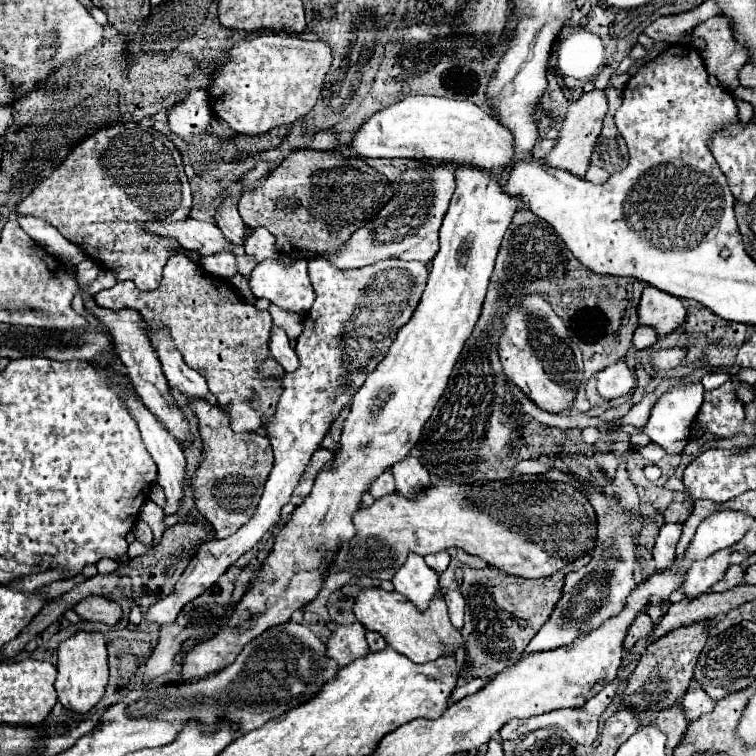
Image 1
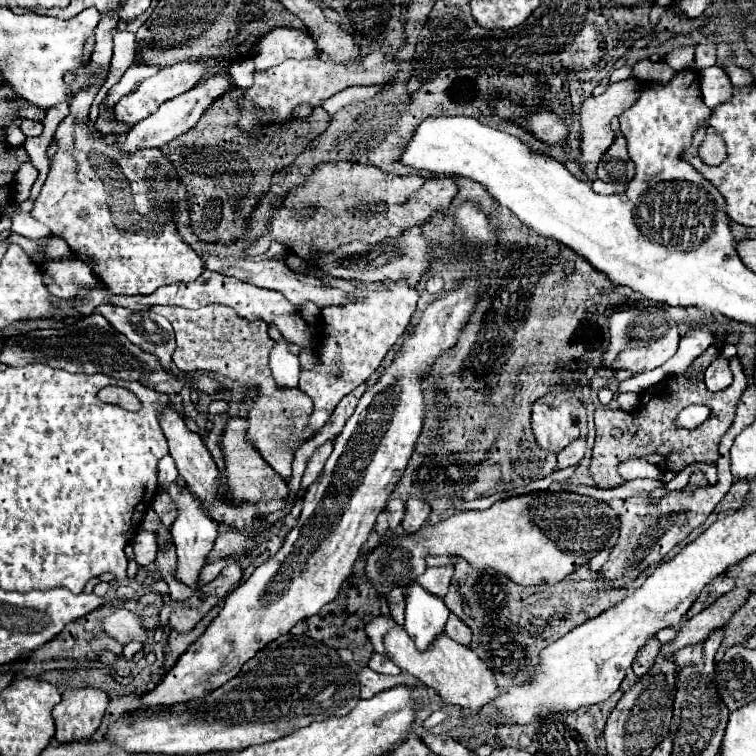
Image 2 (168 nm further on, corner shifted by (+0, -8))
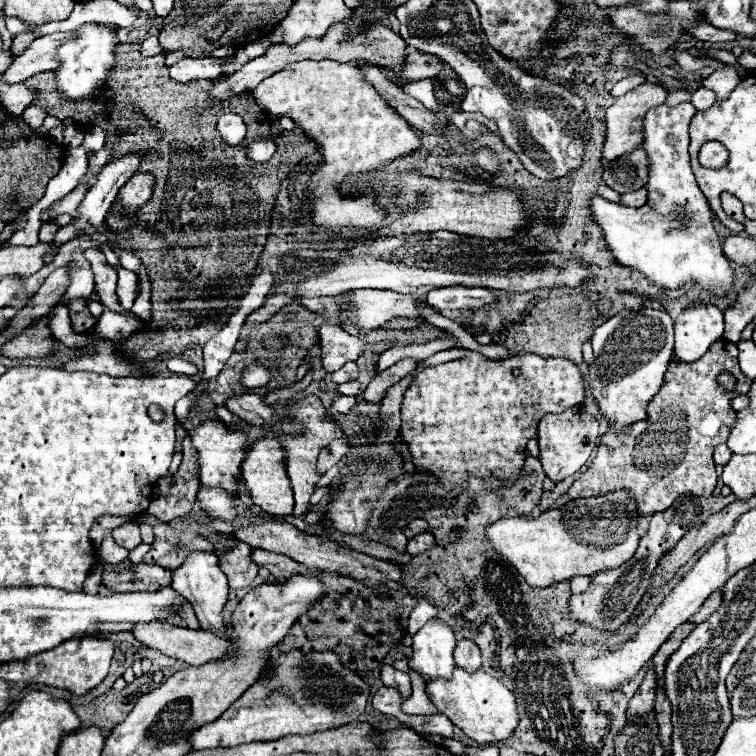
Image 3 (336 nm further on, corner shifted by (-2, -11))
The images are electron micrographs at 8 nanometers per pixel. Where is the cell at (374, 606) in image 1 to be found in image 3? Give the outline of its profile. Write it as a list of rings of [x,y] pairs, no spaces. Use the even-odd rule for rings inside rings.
[[[457,667],[451,681],[437,679],[427,683],[427,695],[437,705],[437,709],[453,721],[453,725],[457,725],[469,739],[477,741],[479,745],[513,737],[513,731],[519,723],[515,695],[501,681],[487,675],[485,671],[475,671],[475,675],[467,675],[467,671]]]

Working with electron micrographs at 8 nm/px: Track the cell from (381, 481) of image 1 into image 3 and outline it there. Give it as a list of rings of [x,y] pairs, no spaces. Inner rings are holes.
[[[415,519],[415,521],[411,521],[411,523],[407,525],[405,535],[411,539],[411,537],[415,537],[415,535],[419,535],[419,533],[425,533],[425,531],[429,531],[429,523],[425,523],[423,519]]]

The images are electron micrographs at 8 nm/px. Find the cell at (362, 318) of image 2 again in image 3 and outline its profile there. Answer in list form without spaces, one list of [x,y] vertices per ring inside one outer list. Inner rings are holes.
[[[339,395],[333,405],[331,405],[331,413],[329,413],[329,419],[335,419],[337,413],[349,413],[351,407],[355,405],[357,401],[353,397],[345,397],[345,395]]]

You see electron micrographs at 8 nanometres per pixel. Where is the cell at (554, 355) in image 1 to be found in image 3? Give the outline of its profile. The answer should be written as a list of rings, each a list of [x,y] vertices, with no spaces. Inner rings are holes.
[[[575,405],[567,411],[563,411],[561,415],[545,415],[539,423],[539,449],[541,449],[541,465],[545,475],[559,483],[563,479],[567,479],[569,475],[577,473],[587,459],[591,457],[595,445],[597,445],[597,437],[599,437],[599,423],[595,417],[591,417],[587,413],[587,409],[583,405]]]

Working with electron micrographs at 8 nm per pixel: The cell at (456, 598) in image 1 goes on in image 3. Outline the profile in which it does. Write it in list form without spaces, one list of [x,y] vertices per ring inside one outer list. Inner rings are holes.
[[[469,639],[457,641],[457,647],[455,647],[455,663],[457,663],[457,667],[463,667],[467,673],[479,671],[481,669],[481,653],[479,653],[479,647],[473,641],[469,641]]]

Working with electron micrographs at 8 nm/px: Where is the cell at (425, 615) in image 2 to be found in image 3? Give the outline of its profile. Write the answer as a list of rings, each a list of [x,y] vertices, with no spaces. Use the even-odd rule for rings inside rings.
[[[431,619],[417,635],[413,635],[411,669],[417,671],[425,681],[451,679],[455,671],[453,649],[457,639],[445,623]]]

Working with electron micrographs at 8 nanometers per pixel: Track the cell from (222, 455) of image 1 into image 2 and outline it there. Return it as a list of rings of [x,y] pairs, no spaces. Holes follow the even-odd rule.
[[[233,416],[225,422],[223,434],[221,434],[221,452],[225,458],[225,478],[227,478],[227,500],[231,504],[253,504],[255,510],[265,516],[271,512],[277,512],[283,508],[283,502],[287,498],[287,484],[273,468],[261,458],[261,454],[245,440],[245,420],[239,416]]]

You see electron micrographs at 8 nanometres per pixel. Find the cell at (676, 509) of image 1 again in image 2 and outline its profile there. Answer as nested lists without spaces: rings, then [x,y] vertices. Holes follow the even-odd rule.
[[[725,434],[721,438],[719,460],[715,464],[717,472],[719,472],[719,482],[715,486],[711,486],[711,488],[697,488],[697,490],[683,490],[683,492],[669,492],[669,490],[665,490],[665,494],[657,502],[651,502],[649,492],[637,492],[631,498],[625,498],[623,510],[619,514],[621,536],[619,536],[617,544],[613,546],[609,560],[601,568],[601,578],[603,580],[613,582],[611,586],[615,586],[615,588],[617,586],[625,586],[633,578],[637,578],[641,566],[649,566],[649,564],[661,562],[661,558],[677,542],[687,538],[687,534],[693,528],[701,526],[707,520],[707,516],[715,510],[715,506],[723,500],[723,496],[729,492],[729,486],[733,484],[729,450],[731,450],[731,444],[733,444],[735,438],[737,436],[731,436],[731,434]]]

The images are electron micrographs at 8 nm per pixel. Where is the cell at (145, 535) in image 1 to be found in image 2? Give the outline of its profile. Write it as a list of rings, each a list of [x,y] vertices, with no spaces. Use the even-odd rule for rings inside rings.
[[[139,528],[131,540],[131,546],[135,550],[135,560],[139,566],[151,566],[157,554],[157,540],[155,534],[149,530]]]

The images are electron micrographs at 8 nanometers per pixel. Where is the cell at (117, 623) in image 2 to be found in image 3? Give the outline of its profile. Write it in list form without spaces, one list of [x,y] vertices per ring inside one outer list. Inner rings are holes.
[[[155,621],[155,623],[139,623],[135,625],[133,629],[133,635],[137,641],[141,641],[143,645],[151,647],[151,649],[157,649],[161,651],[163,655],[169,655],[173,659],[179,659],[179,661],[185,661],[187,665],[205,665],[209,661],[221,661],[225,655],[229,655],[233,649],[231,649],[231,641],[229,639],[221,639],[217,635],[213,635],[211,631],[191,631],[187,627],[175,627],[167,621]]]

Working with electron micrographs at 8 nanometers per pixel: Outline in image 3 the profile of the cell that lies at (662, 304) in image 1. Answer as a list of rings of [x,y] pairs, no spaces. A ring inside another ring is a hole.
[[[625,309],[615,317],[607,319],[603,325],[599,325],[591,337],[591,343],[593,343],[595,359],[593,363],[589,363],[585,381],[601,415],[609,421],[615,433],[621,433],[625,427],[647,417],[647,405],[663,385],[663,375],[673,357],[673,319],[665,311],[657,311],[657,309],[639,309],[639,311]]]

